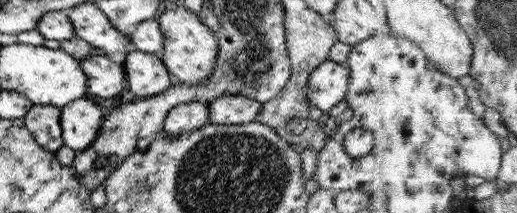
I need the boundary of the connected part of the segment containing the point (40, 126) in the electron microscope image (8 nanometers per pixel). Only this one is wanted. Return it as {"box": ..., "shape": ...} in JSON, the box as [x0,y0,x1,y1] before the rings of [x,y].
{"box":[22,105,63,153],"shape":[[[35,105],[22,117],[35,143],[45,151],[55,153],[63,145],[59,123],[60,109],[48,105]]]}

